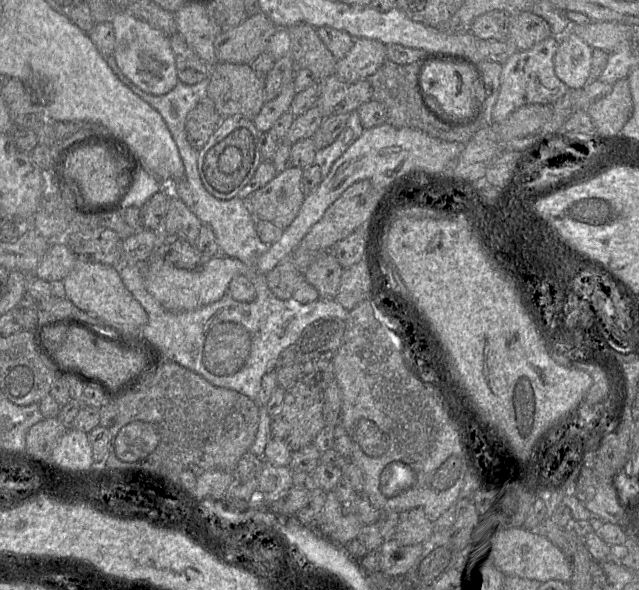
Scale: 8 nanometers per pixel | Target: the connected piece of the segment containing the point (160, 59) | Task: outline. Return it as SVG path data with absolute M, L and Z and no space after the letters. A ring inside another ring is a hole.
M128 11L116 13L111 23L115 33L113 56L122 73L148 94L160 96L169 93L179 82L170 37Z

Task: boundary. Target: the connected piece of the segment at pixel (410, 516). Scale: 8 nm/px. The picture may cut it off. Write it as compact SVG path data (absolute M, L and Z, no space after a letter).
M418 509L399 513L399 523L393 538L403 545L422 544L432 535L434 521Z

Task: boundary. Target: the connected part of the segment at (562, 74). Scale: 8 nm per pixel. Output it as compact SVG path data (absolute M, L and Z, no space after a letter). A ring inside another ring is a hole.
M570 31L559 38L554 56L555 73L569 89L583 88L591 81L593 48Z

